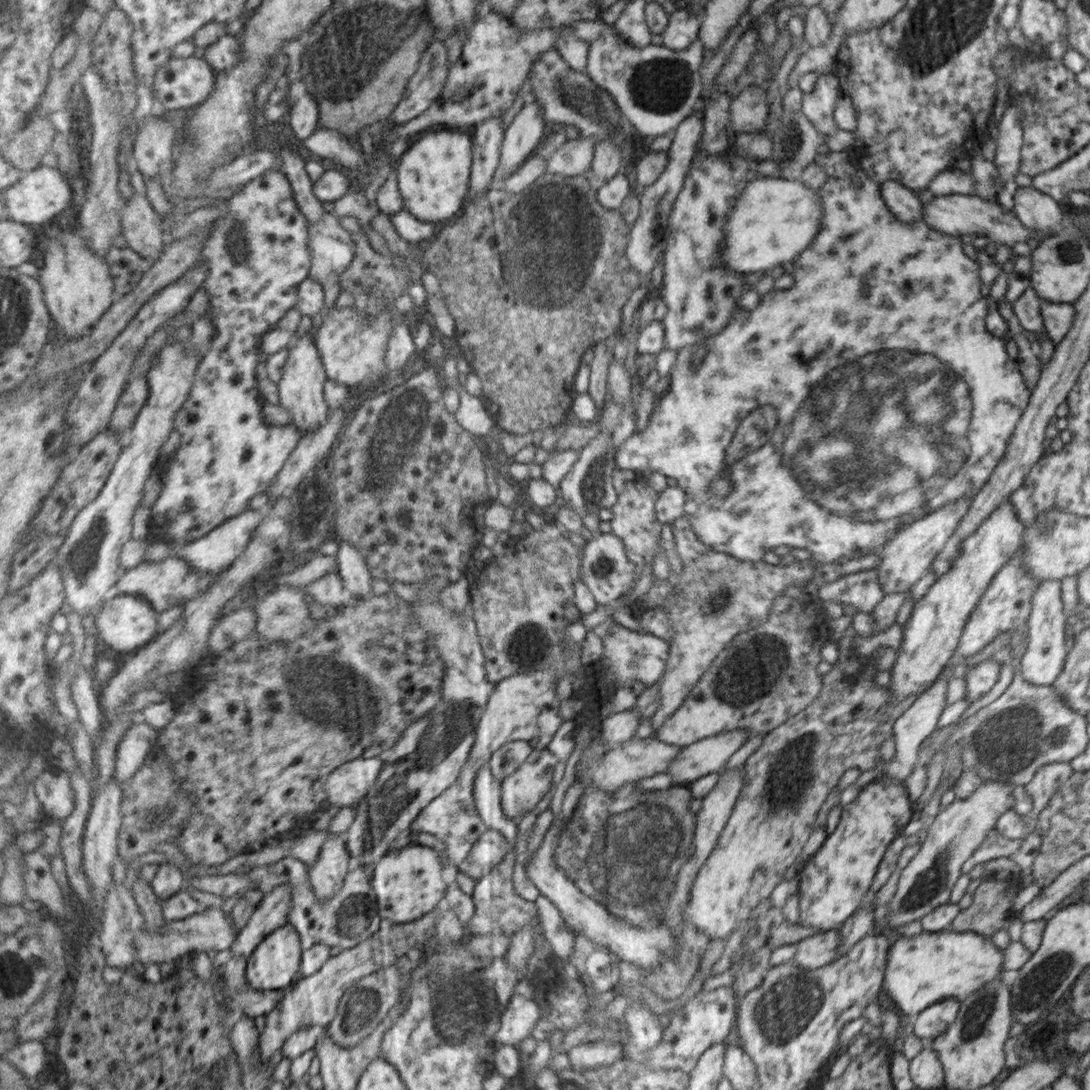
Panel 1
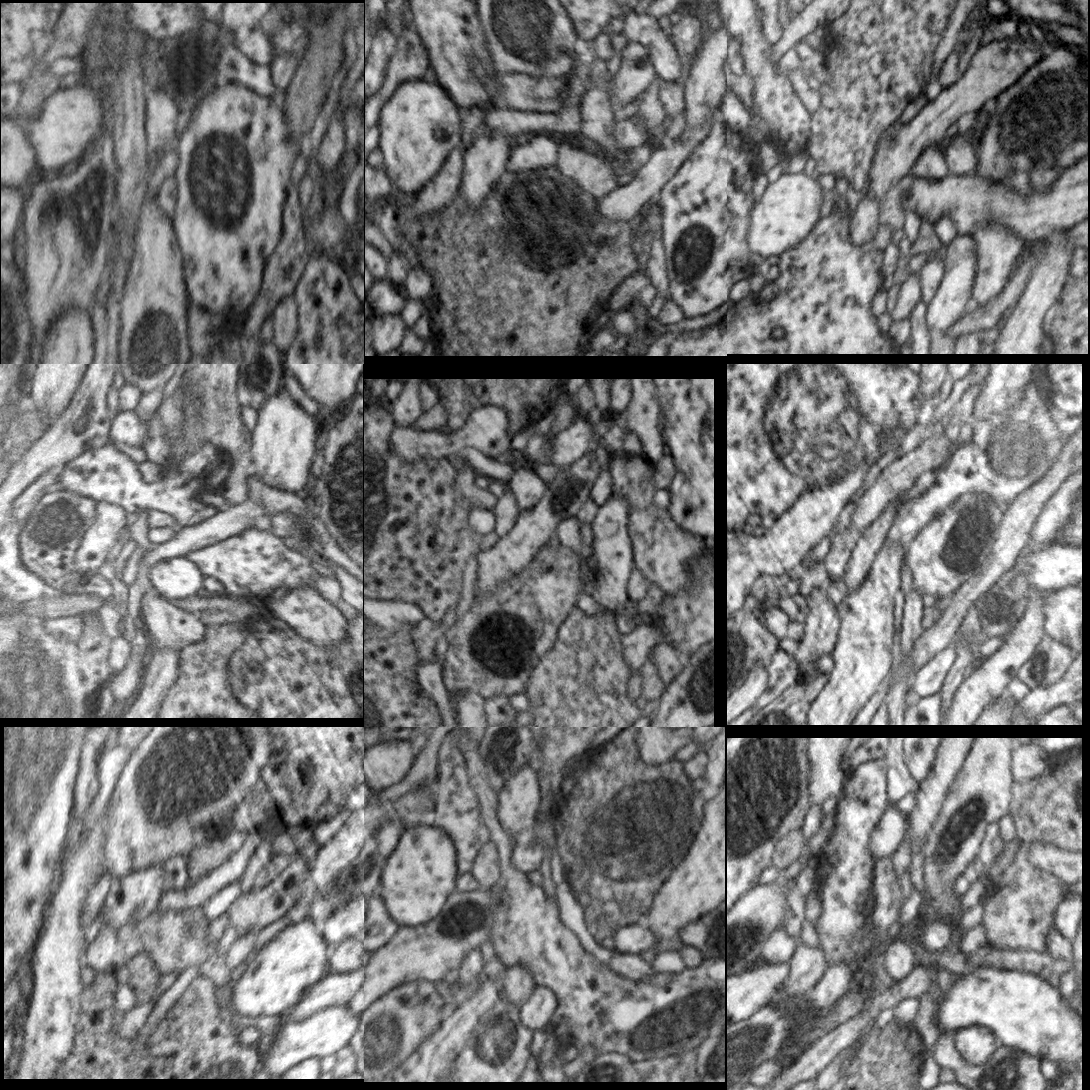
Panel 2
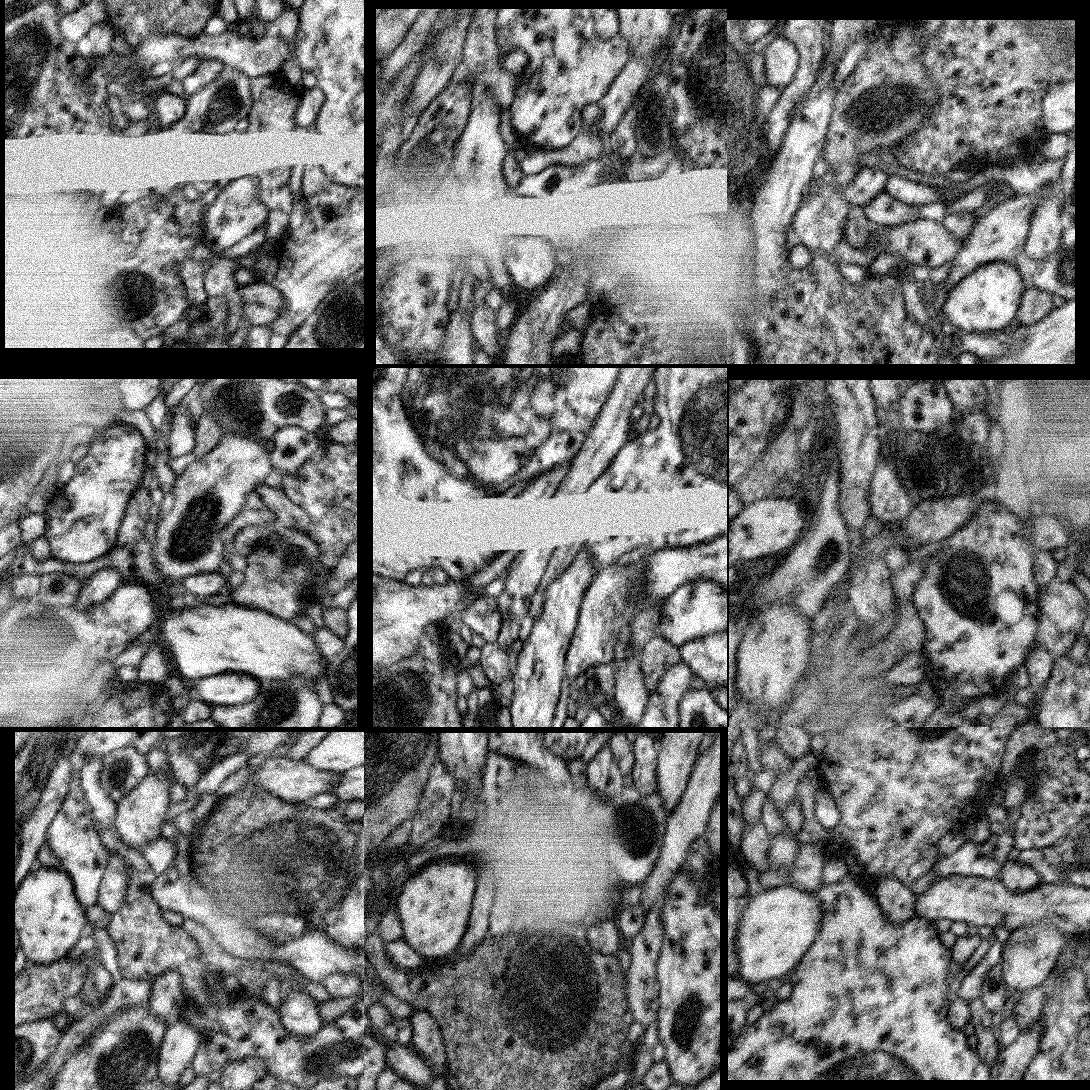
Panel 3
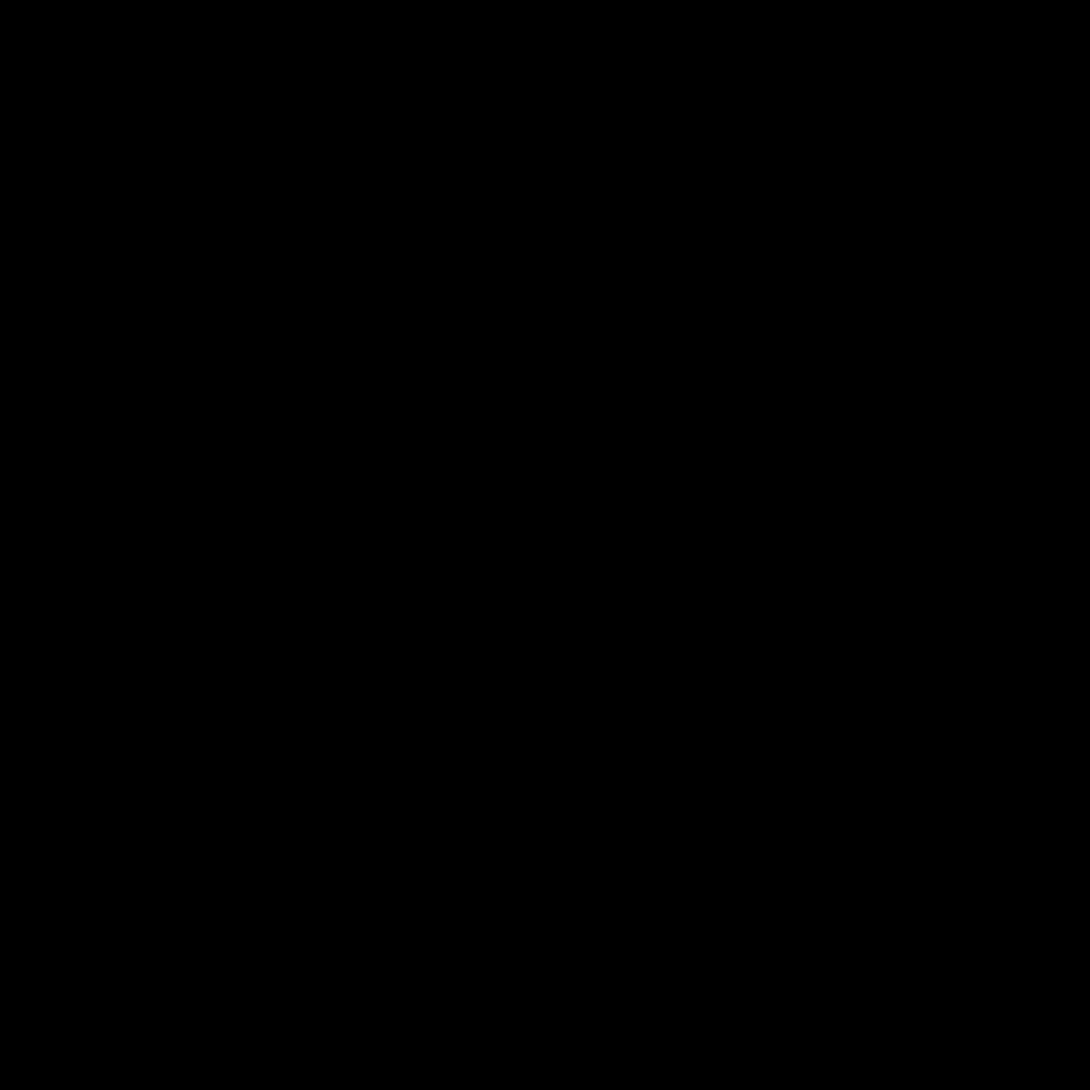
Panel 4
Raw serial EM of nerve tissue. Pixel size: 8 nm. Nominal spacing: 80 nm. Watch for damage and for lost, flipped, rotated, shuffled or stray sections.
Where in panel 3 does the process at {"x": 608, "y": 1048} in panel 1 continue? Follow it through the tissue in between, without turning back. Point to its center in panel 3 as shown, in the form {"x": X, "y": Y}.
{"x": 237, "y": 1078}

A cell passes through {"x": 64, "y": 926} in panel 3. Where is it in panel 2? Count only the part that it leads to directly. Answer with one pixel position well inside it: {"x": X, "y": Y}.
{"x": 418, "y": 876}

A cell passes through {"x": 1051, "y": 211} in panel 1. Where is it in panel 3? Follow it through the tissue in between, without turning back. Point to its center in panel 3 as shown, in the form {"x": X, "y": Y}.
{"x": 1019, "y": 878}

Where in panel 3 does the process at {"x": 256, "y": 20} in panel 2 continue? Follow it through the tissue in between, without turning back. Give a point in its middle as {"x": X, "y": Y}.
{"x": 966, "y": 392}

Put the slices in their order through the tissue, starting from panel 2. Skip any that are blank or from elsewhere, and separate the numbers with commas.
2, 3, 1

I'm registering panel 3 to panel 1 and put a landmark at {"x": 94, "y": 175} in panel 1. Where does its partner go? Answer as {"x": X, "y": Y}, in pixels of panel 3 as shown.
{"x": 822, "y": 504}

